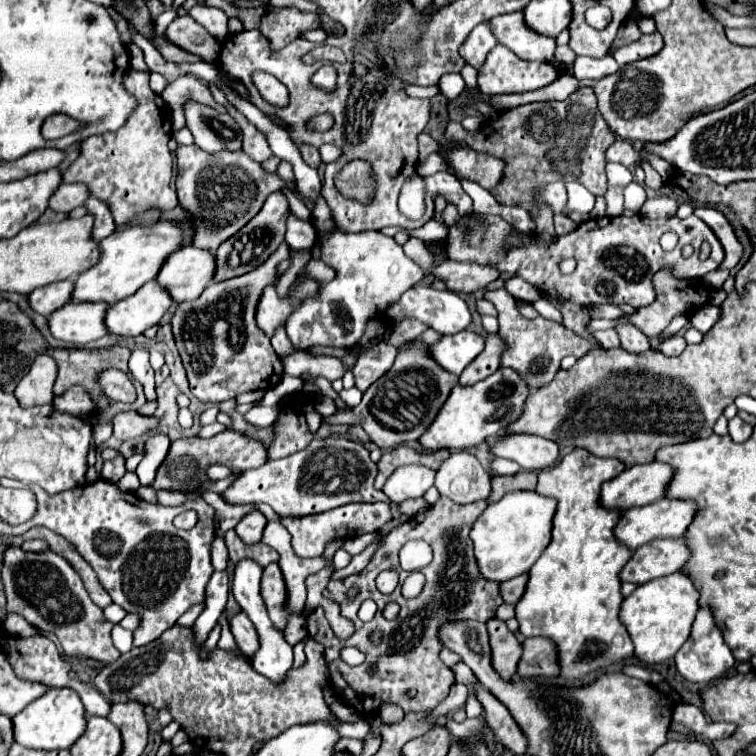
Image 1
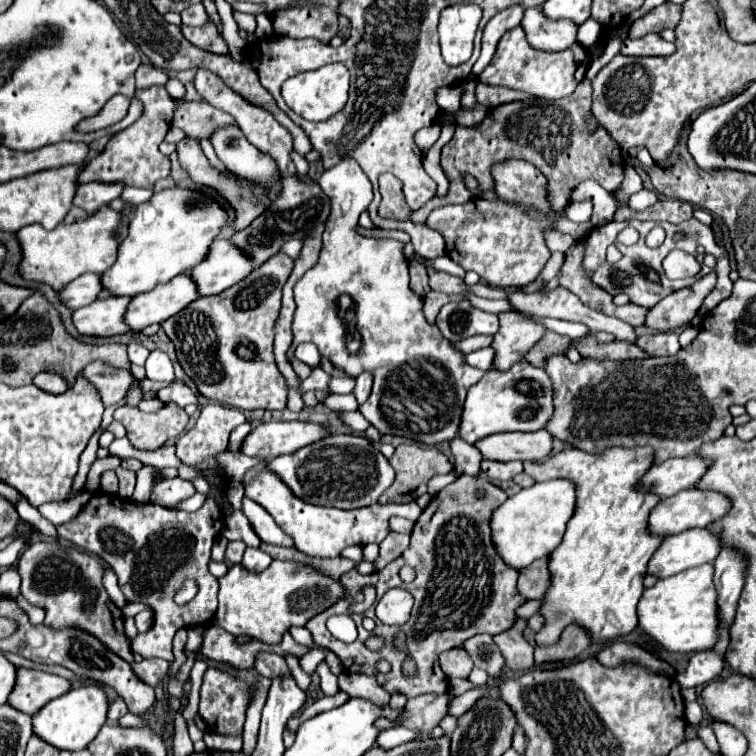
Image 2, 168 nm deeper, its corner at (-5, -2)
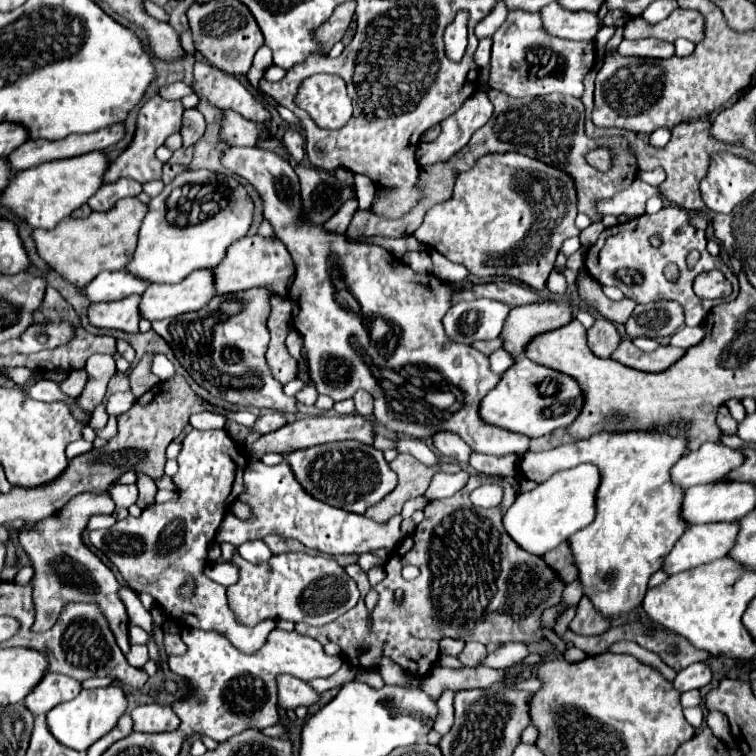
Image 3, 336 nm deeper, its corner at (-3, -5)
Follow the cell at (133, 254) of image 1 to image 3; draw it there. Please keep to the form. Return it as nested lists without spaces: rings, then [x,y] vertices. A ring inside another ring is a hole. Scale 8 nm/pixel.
[[[186,170],[176,176],[164,190],[148,202],[148,214],[144,216],[140,228],[138,248],[134,252],[132,262],[124,268],[128,274],[136,274],[136,278],[144,278],[148,284],[176,284],[184,280],[190,272],[200,268],[214,268],[226,254],[226,248],[246,236],[252,222],[252,200],[246,194],[246,188],[238,184],[238,176],[230,174],[214,174],[210,170]],[[192,202],[198,204],[196,216],[192,214]]]

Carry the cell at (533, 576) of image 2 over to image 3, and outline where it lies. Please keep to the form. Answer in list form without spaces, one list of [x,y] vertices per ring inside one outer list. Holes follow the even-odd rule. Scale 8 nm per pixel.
[[[564,542],[564,544],[560,544],[558,548],[550,550],[550,552],[544,554],[542,558],[548,562],[548,566],[552,566],[552,570],[556,570],[556,574],[560,574],[560,578],[564,578],[564,584],[566,584],[566,586],[576,580],[576,568],[572,566],[568,542]]]

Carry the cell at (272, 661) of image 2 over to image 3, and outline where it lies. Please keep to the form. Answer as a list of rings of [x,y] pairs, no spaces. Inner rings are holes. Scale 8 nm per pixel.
[[[280,674],[276,678],[278,686],[278,704],[286,710],[294,710],[296,706],[310,706],[318,700],[318,694],[302,680],[292,678],[288,674]]]

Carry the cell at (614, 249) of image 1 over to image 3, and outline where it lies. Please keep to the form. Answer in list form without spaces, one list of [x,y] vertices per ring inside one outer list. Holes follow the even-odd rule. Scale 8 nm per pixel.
[[[670,204],[664,206],[658,214],[642,214],[632,222],[606,228],[600,234],[600,238],[596,240],[596,244],[588,248],[584,266],[596,282],[600,282],[602,286],[620,288],[624,292],[624,296],[632,298],[636,304],[658,302],[658,300],[676,300],[676,302],[680,302],[688,310],[688,326],[698,326],[704,320],[704,316],[710,312],[710,308],[716,306],[718,302],[722,302],[722,300],[704,300],[704,298],[698,298],[694,294],[692,282],[698,274],[718,268],[732,282],[732,288],[734,288],[734,292],[726,300],[734,300],[738,296],[738,280],[734,278],[734,274],[726,268],[726,264],[722,262],[720,256],[708,254],[704,230],[692,228],[688,224],[688,212],[682,210],[682,208],[670,206]],[[654,236],[662,238],[662,244],[658,248],[654,248],[650,244],[650,238],[654,238]],[[692,250],[700,252],[700,260],[692,268],[688,268],[686,258]],[[668,264],[678,266],[676,282],[672,282],[664,276],[664,268]]]

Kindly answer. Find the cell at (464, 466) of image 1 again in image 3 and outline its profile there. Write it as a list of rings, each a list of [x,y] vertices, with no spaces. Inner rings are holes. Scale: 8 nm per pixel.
[[[438,432],[438,434],[434,434],[434,446],[442,452],[442,456],[458,462],[460,466],[468,466],[472,450],[456,434],[452,434],[452,432]]]

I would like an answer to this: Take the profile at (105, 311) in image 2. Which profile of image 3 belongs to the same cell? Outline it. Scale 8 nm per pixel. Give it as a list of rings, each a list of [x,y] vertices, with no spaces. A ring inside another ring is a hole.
[[[132,294],[116,302],[100,302],[88,308],[88,320],[96,328],[112,328],[122,332],[138,332],[138,302],[140,296]]]

